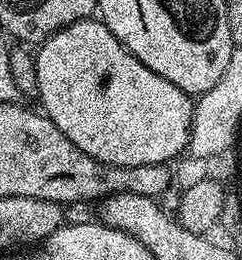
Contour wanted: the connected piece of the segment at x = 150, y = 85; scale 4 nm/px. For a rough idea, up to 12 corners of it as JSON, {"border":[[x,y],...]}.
{"border":[[91,17],[39,43],[43,113],[95,162],[168,164],[193,99]]}

